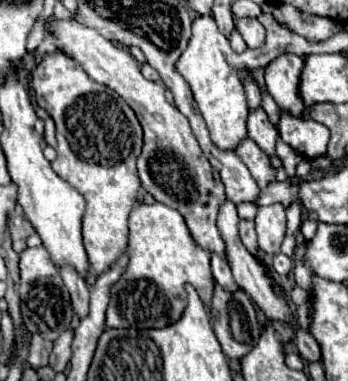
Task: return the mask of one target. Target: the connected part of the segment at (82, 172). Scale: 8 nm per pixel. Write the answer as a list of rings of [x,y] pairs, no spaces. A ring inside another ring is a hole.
[[[64,52],[44,56],[44,60],[32,72],[32,88],[38,106],[44,108],[56,122],[58,156],[52,162],[52,168],[60,178],[64,178],[86,198],[86,212],[82,218],[84,248],[88,252],[92,272],[102,274],[118,260],[120,254],[124,254],[128,246],[128,214],[136,206],[136,196],[140,190],[136,160],[142,150],[142,128],[130,106],[120,98],[120,94],[116,94],[108,86],[94,82],[84,72],[84,68]]]

